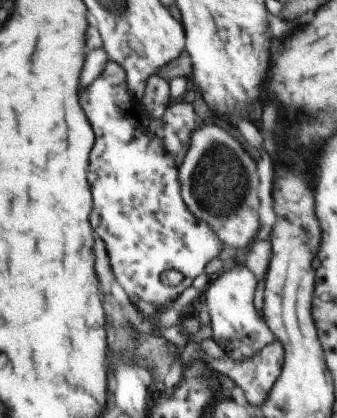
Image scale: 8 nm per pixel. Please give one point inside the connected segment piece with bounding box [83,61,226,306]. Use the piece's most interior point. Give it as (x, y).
(148, 228)

